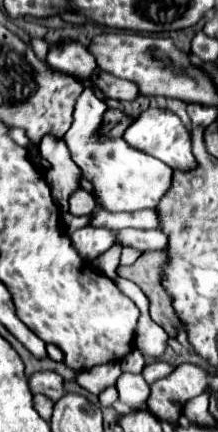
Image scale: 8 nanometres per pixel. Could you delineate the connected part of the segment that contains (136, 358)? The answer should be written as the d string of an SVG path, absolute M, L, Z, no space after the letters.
M137 348L131 350L131 353L120 361L123 372L141 374L145 366L145 360Z

